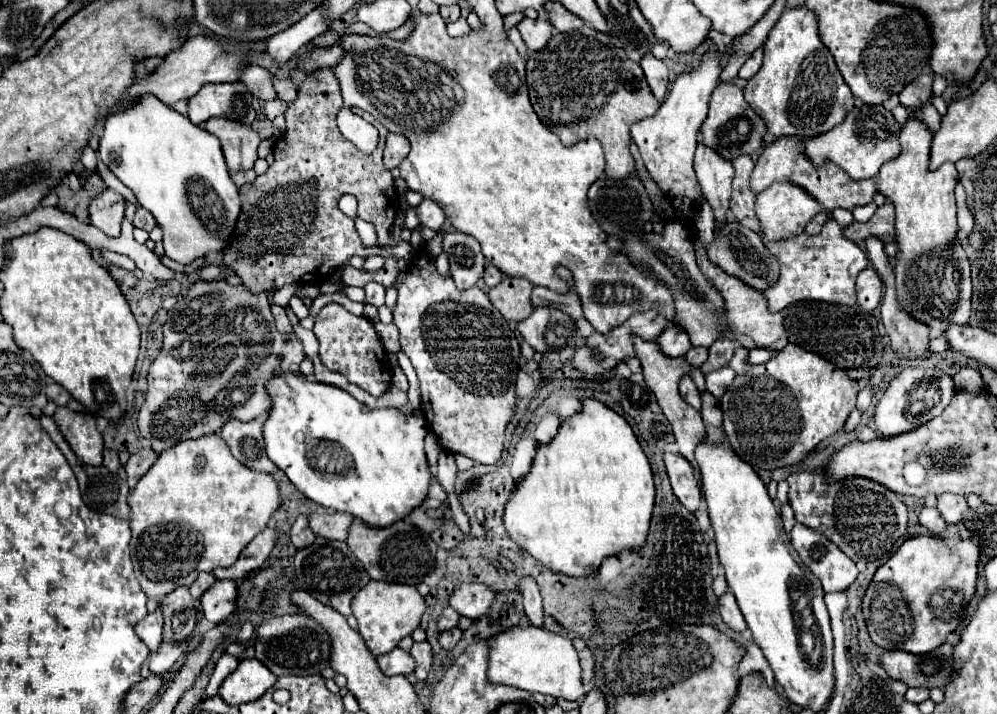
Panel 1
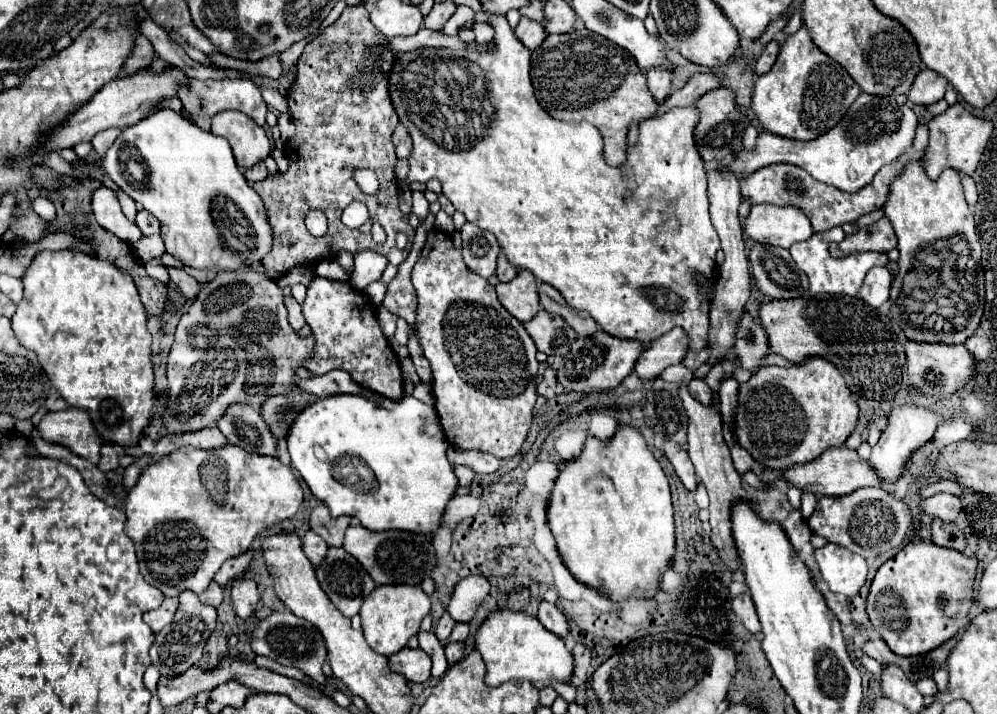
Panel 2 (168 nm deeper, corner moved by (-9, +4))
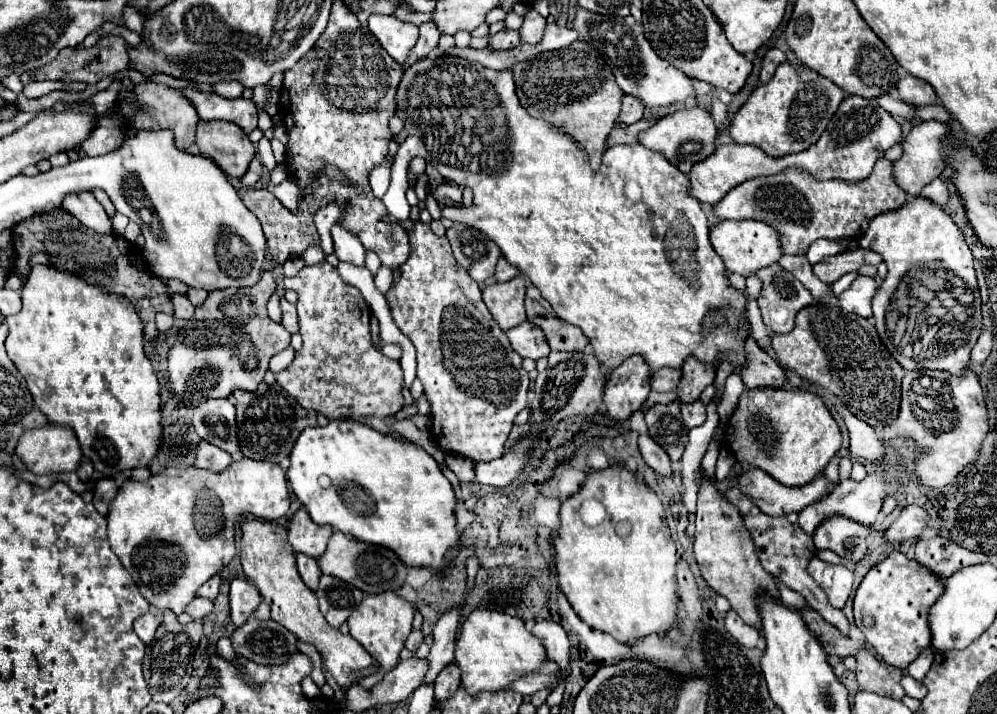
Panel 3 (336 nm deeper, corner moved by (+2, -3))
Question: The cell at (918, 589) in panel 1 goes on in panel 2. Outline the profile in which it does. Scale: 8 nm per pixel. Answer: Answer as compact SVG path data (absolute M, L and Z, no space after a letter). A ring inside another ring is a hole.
M916 537L898 555L888 559L872 579L866 599L872 627L902 657L922 655L946 643L964 631L970 621L968 611L972 607L976 565L974 557L936 547L932 541Z

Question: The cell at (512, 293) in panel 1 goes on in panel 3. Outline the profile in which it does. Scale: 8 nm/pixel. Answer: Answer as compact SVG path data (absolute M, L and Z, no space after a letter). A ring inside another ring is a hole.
M521 276L509 280L509 282L495 282L491 286L483 288L483 302L487 304L489 312L493 314L495 322L503 330L511 330L517 324L523 324L525 318L525 280Z

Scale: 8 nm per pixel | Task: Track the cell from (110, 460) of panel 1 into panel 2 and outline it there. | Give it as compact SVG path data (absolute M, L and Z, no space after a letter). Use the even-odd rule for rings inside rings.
M104 445L100 451L100 461L98 461L98 469L100 471L112 471L118 467L118 455L114 453L114 449L110 445Z

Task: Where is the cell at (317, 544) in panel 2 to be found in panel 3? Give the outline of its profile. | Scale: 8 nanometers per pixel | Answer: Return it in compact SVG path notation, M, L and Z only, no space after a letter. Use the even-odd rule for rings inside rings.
M297 554L297 568L299 568L299 574L303 578L303 582L311 588L311 590L317 590L319 586L319 576L321 576L321 570L317 566L317 560L315 558L309 558L305 554Z

